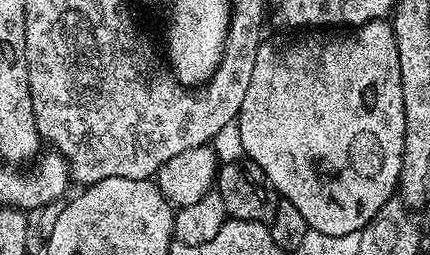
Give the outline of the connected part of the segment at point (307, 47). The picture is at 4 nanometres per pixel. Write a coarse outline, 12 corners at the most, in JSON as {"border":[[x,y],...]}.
{"border":[[390,22],[259,44],[242,154],[362,231],[405,145]]}

